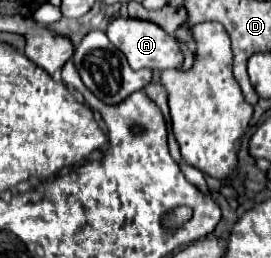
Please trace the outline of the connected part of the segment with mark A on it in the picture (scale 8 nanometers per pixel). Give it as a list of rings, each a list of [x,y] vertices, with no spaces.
[[[117,16],[109,24],[105,34],[107,34],[109,42],[125,54],[125,58],[133,70],[141,70],[141,68],[167,70],[167,68],[177,68],[183,62],[183,54],[181,54],[177,42],[161,26],[157,26],[153,22],[137,20],[137,18],[129,18],[129,16]]]

